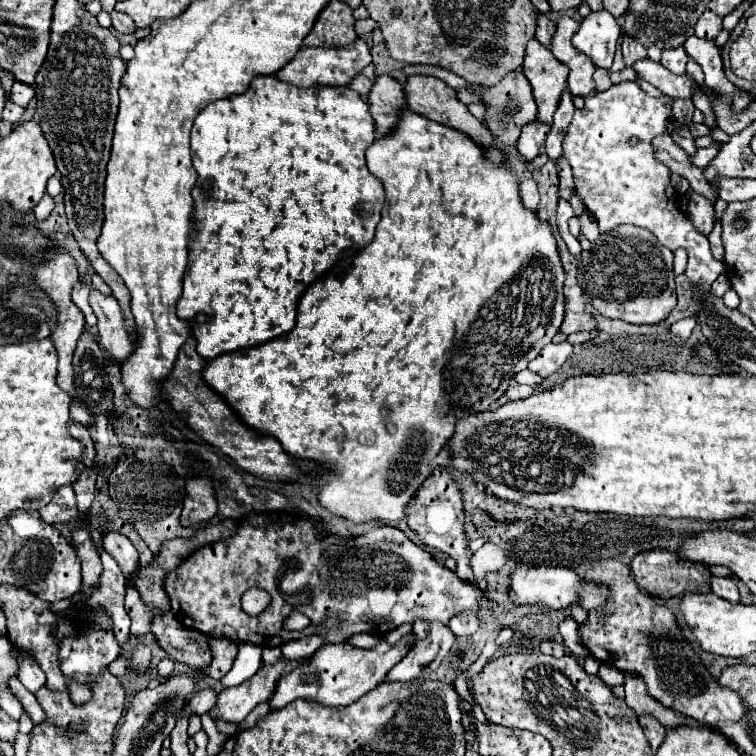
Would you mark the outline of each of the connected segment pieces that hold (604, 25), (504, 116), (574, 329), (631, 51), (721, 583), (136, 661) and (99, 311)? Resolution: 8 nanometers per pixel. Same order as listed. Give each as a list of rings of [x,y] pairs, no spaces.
[[[592,11],[572,37],[572,45],[586,53],[596,67],[610,69],[614,61],[620,25],[608,11]]]
[[[514,71],[514,73],[508,73],[498,85],[494,87],[488,87],[486,91],[476,91],[478,95],[484,97],[486,105],[488,105],[488,117],[486,117],[486,125],[488,129],[508,147],[514,147],[518,137],[520,137],[520,129],[522,125],[530,123],[536,119],[536,113],[538,113],[538,107],[536,107],[536,101],[534,101],[534,95],[532,95],[532,87],[528,83],[528,79],[524,77],[522,71]]]
[[[566,311],[566,317],[564,317],[564,323],[562,323],[560,331],[566,333],[566,335],[578,333],[578,331],[598,331],[598,323],[588,313],[572,313],[572,311]]]
[[[624,35],[624,37],[622,37],[622,55],[624,55],[626,67],[630,67],[636,59],[646,57],[646,49],[644,49],[644,45],[638,43],[638,39],[634,39],[632,35]]]
[[[712,577],[712,593],[720,595],[722,599],[726,599],[730,603],[740,603],[740,591],[738,591],[734,579]]]
[[[138,645],[132,653],[132,667],[138,669],[140,673],[144,673],[148,663],[150,663],[150,649],[146,645]]]
[[[94,289],[90,293],[90,307],[98,317],[100,345],[104,347],[104,351],[108,351],[108,365],[126,359],[132,349],[132,335],[126,331],[126,321],[118,301]]]

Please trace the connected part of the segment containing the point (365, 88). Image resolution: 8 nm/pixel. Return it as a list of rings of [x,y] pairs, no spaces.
[[[356,75],[352,81],[350,81],[350,89],[354,89],[354,91],[358,91],[364,99],[368,97],[368,91],[370,91],[370,87],[372,87],[372,81],[366,77],[366,75]]]

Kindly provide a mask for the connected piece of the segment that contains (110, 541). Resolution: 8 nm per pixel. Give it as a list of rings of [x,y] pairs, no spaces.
[[[108,531],[104,535],[104,549],[116,559],[116,563],[120,565],[124,577],[126,577],[126,583],[132,585],[132,577],[134,573],[140,569],[140,559],[138,559],[138,551],[136,547],[130,543],[128,537],[120,535],[118,531]]]

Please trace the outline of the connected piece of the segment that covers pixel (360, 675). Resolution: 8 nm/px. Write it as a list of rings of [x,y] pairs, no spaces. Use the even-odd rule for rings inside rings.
[[[414,635],[400,641],[398,645],[390,647],[386,639],[380,641],[380,647],[376,649],[358,649],[350,643],[338,643],[338,645],[322,645],[316,653],[306,657],[294,671],[278,679],[274,695],[270,697],[270,709],[286,707],[288,703],[296,699],[310,699],[320,705],[328,707],[340,707],[350,705],[356,699],[360,699],[364,693],[374,689],[382,683],[384,675],[410,651],[414,645]]]

